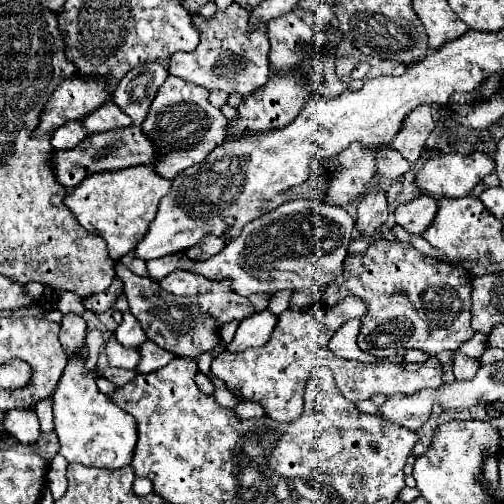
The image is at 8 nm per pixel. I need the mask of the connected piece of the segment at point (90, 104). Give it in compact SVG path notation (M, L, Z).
M71 76L51 94L41 112L41 124L35 134L53 132L65 124L65 120L79 120L105 104L109 98L107 80L79 80L79 76Z

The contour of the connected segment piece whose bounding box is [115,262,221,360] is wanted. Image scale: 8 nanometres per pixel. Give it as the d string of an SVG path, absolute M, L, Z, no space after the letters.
M119 262L115 264L115 272L123 282L123 290L125 290L131 314L141 322L149 340L153 340L161 348L173 352L175 356L195 360L195 356L211 350L221 340L219 334L213 334L215 320L211 320L207 314L201 314L199 306L195 306L191 300L177 298L177 296L171 296L169 292L163 292L155 280L137 276Z

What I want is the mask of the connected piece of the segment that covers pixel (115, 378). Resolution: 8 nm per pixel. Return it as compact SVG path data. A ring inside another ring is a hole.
M107 366L103 370L103 376L109 378L113 384L123 386L123 384L127 384L127 382L131 382L135 378L135 372L133 370L123 370L123 368L111 368L111 366Z

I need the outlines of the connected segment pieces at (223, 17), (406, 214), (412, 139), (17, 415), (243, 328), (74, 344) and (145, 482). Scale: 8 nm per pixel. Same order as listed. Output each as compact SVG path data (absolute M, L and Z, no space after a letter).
M231 2L229 8L217 10L213 18L203 20L193 14L193 24L201 36L199 46L191 52L177 52L171 57L169 74L181 76L193 84L199 84L207 90L223 90L227 94L237 92L241 96L251 94L257 86L263 86L269 78L269 40L265 24L249 30L251 8Z
M421 194L407 204L397 206L395 218L397 224L403 226L409 234L421 234L433 222L437 214L437 200L429 194Z
M419 106L413 114L403 120L403 128L397 132L392 141L392 146L401 152L409 162L417 162L421 150L425 149L425 138L433 130L433 110L431 106Z
M11 410L3 416L1 424L23 444L35 442L39 438L39 420L33 410Z
M267 310L257 312L253 316L249 316L247 320L241 320L241 324L233 336L233 342L227 346L227 350L243 352L251 346L263 346L269 340L275 322L277 322L277 316Z
M71 312L71 314L63 316L59 340L63 344L65 354L79 352L79 348L85 346L85 330L87 330L87 324L85 324L85 320L79 314Z
M136 478L133 482L133 491L139 496L153 493L153 483L147 478Z

